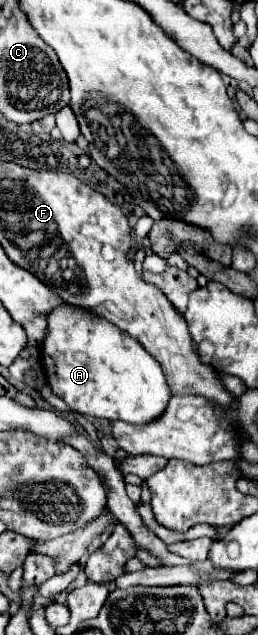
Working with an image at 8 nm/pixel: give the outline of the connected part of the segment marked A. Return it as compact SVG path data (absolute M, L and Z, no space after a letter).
M63 303L47 315L47 331L41 343L39 361L51 391L73 411L109 421L149 423L157 419L171 397L161 365L143 345L125 335L105 317Z

